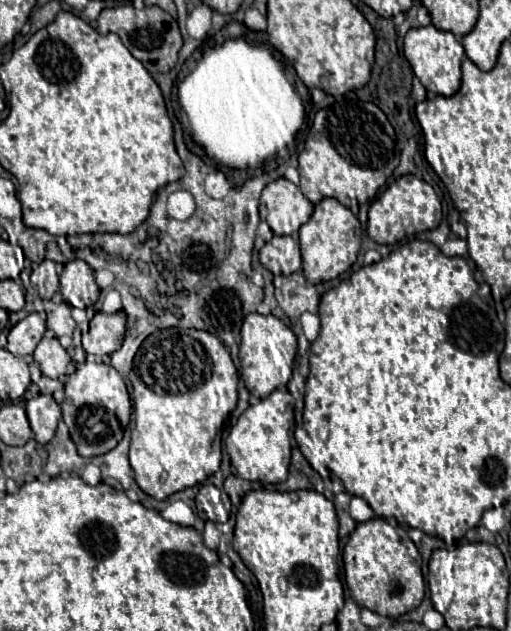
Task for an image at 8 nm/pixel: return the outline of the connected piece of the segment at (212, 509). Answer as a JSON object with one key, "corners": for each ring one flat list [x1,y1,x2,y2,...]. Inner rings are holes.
{"corners":[[211,484,199,487,195,506,202,519,217,523,226,523,229,520,231,503,227,499,223,501,221,494,221,491]]}

